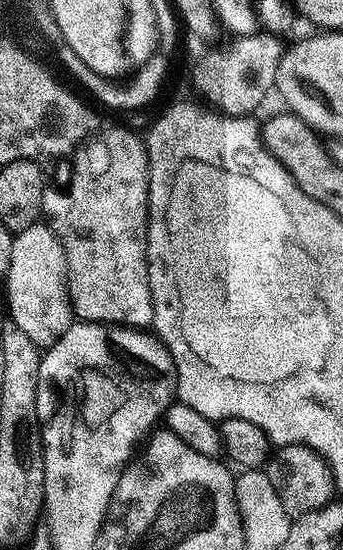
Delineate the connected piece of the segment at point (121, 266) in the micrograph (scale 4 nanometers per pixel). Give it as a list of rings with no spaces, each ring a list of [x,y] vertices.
[[[110,128],[107,132],[99,131],[74,153],[72,163],[74,163],[74,173],[70,176],[70,189],[67,192],[46,191],[42,211],[50,229],[58,235],[66,251],[66,261],[70,267],[70,305],[74,308],[75,317],[88,324],[149,329],[154,322],[152,290],[148,286],[148,266],[146,265],[146,223],[150,220],[150,163],[143,137],[129,132],[126,128]]]

